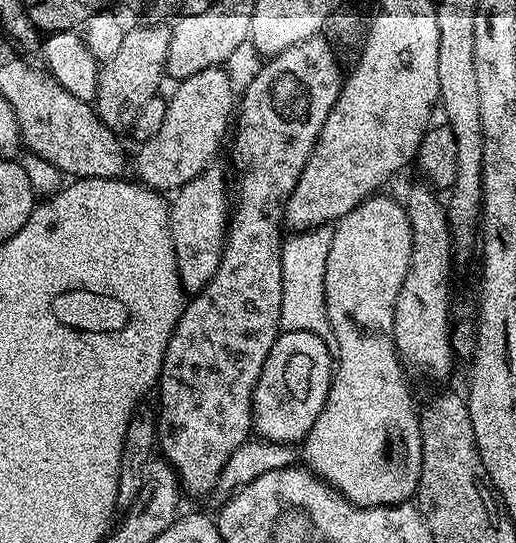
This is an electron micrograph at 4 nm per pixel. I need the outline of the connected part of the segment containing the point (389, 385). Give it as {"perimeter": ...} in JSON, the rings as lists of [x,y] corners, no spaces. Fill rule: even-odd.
{"perimeter":[[[386,194],[369,196],[363,204],[356,206],[356,210],[344,214],[344,218],[333,225],[325,294],[332,344],[336,349],[336,367],[324,410],[320,410],[320,418],[316,418],[312,430],[300,444],[305,467],[360,508],[388,508],[407,503],[411,494],[418,491],[422,465],[419,413],[416,404],[414,408],[410,388],[406,385],[407,373],[400,367],[400,357],[394,346],[394,307],[412,258],[412,226],[405,207],[392,197],[382,195]],[[390,436],[394,436],[395,450],[406,456],[403,460],[390,460]]]}

